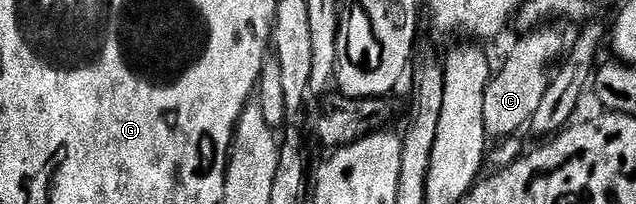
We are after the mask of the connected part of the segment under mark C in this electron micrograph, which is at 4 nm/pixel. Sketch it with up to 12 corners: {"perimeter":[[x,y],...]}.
{"perimeter":[[557,29],[525,35],[490,80],[490,138],[532,122],[567,53]]}

